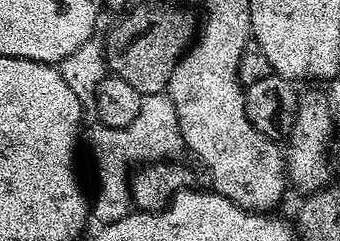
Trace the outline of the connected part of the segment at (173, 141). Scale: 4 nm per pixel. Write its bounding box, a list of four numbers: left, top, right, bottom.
[89,92,184,225]

